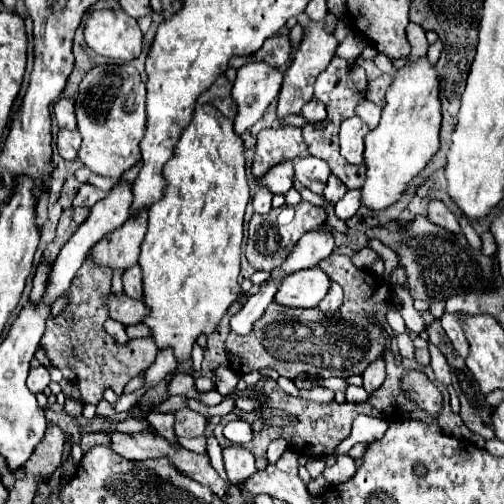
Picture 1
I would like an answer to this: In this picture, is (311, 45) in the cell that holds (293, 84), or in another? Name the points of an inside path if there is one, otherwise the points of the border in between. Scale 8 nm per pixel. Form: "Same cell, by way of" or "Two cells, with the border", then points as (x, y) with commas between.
Same cell, by way of (308, 64)

